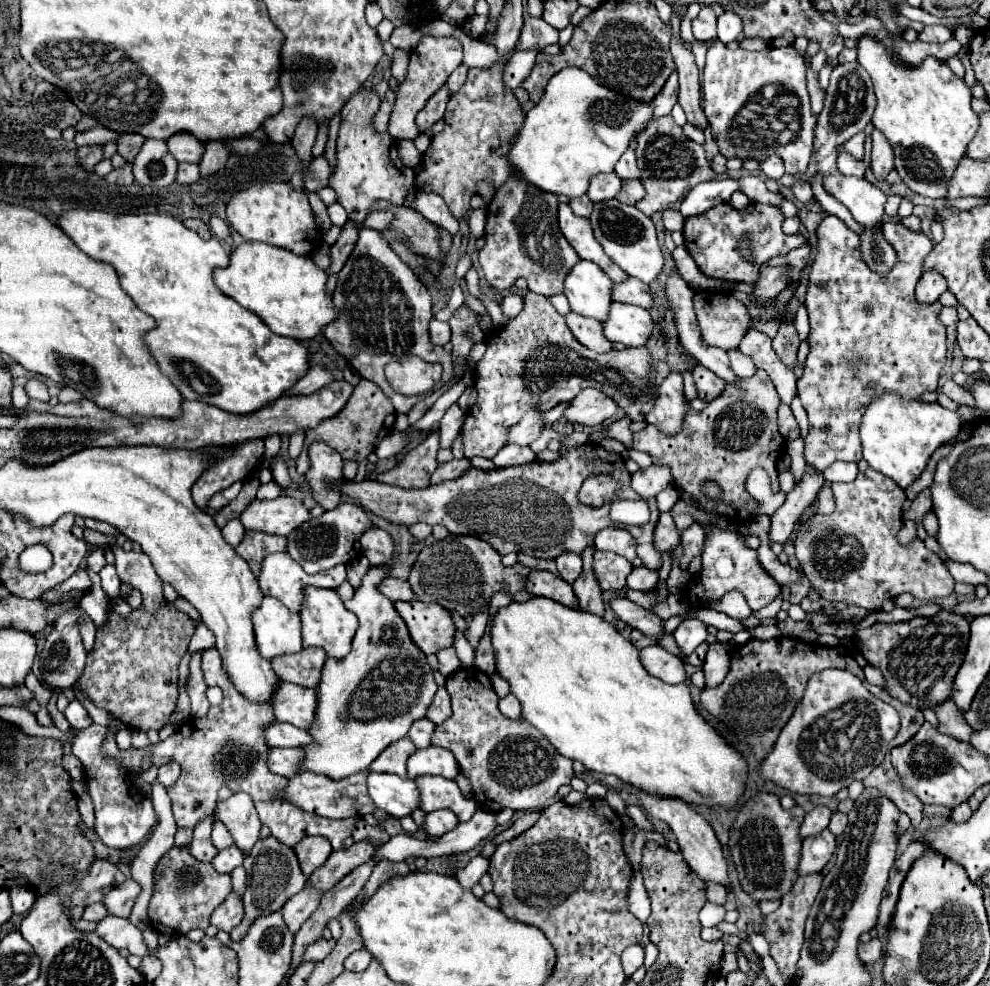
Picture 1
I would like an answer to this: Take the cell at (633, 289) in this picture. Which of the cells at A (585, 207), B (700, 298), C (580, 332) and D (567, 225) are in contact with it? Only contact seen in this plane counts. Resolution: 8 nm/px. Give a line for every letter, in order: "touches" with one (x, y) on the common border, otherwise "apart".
A: apart
B: apart
C: apart
D: touches (621, 281)

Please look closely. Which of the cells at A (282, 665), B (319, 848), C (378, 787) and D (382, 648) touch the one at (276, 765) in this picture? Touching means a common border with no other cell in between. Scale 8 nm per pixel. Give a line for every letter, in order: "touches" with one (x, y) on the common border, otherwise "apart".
A: apart
B: apart
C: apart
D: touches (298, 761)

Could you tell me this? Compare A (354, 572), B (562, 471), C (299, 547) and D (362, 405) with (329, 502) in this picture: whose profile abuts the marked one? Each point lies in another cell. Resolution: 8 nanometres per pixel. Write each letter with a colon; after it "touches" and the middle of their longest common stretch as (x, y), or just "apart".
A: apart
B: touches (340, 488)
C: touches (333, 508)
D: touches (325, 444)

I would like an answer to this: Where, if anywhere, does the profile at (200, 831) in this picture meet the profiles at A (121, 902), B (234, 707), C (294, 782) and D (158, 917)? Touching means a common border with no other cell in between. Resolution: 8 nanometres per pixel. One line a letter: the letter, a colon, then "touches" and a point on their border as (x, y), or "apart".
A: apart
B: touches (201, 819)
C: apart
D: touches (195, 856)

